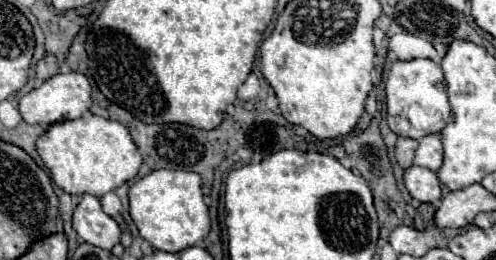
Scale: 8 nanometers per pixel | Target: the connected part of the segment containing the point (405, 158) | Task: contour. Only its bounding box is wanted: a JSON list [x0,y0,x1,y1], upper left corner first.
[394,138,418,168]

